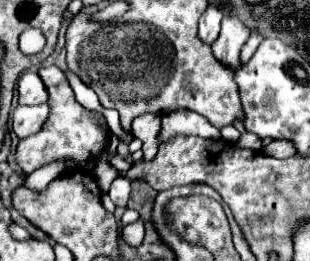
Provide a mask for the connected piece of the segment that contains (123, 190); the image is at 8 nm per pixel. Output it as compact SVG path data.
M125 174L117 176L109 188L109 196L117 206L127 206L129 192L131 192L131 180Z

